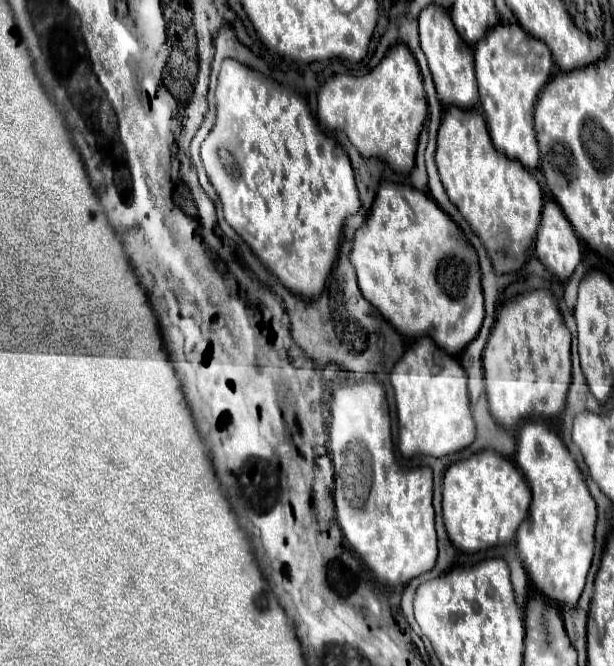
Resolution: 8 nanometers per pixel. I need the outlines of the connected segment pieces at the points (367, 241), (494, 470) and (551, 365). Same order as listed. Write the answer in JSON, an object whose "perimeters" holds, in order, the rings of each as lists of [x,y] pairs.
{"perimeters":[[[[382,180],[380,186],[378,186],[378,192],[376,192],[376,200],[372,204],[372,210],[370,210],[370,216],[368,220],[354,232],[354,238],[352,238],[352,250],[350,250],[350,264],[354,266],[356,274],[358,274],[358,286],[360,286],[360,292],[362,296],[366,298],[366,302],[370,302],[394,328],[400,330],[400,334],[404,336],[430,336],[434,338],[434,342],[438,346],[442,346],[442,350],[446,350],[448,354],[458,354],[462,352],[472,340],[474,336],[478,334],[480,326],[482,326],[482,318],[484,318],[484,300],[482,300],[482,284],[480,284],[480,264],[478,264],[478,254],[476,250],[472,248],[470,242],[466,242],[466,236],[462,232],[462,228],[442,210],[438,208],[438,202],[434,202],[428,194],[408,186],[408,184],[396,184],[396,182],[390,182],[390,180]]],[[[482,450],[468,460],[452,464],[442,484],[444,526],[452,544],[462,552],[480,552],[516,536],[530,508],[530,488],[518,468],[504,456]]],[[[530,290],[504,302],[482,354],[486,396],[500,426],[510,430],[524,418],[552,418],[564,410],[572,380],[570,346],[572,334],[550,290]]]]}

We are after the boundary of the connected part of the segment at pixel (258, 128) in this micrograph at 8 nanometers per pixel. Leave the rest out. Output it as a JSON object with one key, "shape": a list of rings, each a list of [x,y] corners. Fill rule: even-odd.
{"shape":[[[224,60],[222,62],[222,70],[220,70],[220,76],[218,76],[218,88],[216,88],[216,110],[218,110],[218,116],[216,116],[216,124],[214,128],[210,130],[210,134],[206,136],[206,140],[202,142],[202,162],[204,162],[204,168],[206,168],[206,174],[212,182],[212,186],[216,188],[220,200],[222,200],[222,208],[224,208],[224,216],[226,216],[226,222],[236,230],[236,234],[240,238],[246,240],[246,244],[254,250],[254,254],[272,270],[274,276],[280,278],[280,282],[294,294],[300,294],[300,296],[318,296],[326,284],[326,278],[336,262],[336,256],[338,256],[338,246],[340,246],[340,234],[342,234],[342,224],[348,216],[356,214],[358,212],[358,190],[356,190],[356,182],[354,182],[354,172],[352,172],[352,166],[350,166],[350,160],[348,156],[344,154],[342,146],[326,136],[312,112],[310,112],[310,106],[306,102],[306,98],[302,94],[296,94],[294,90],[290,88],[284,88],[280,82],[248,68],[246,64],[238,62],[238,60]]]}

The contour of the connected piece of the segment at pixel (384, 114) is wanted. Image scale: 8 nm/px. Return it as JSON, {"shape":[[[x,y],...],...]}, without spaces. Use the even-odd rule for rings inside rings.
{"shape":[[[396,44],[382,62],[366,76],[336,74],[318,92],[318,122],[328,130],[346,132],[348,140],[364,158],[380,158],[394,170],[414,168],[416,144],[424,126],[428,102],[420,78],[418,62],[406,44]]]}

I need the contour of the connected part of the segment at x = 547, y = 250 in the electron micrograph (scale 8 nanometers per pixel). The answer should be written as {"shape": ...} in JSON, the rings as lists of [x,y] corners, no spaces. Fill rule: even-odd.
{"shape":[[[552,198],[546,200],[542,222],[536,234],[536,256],[540,262],[566,282],[580,262],[580,242],[562,208]]]}

